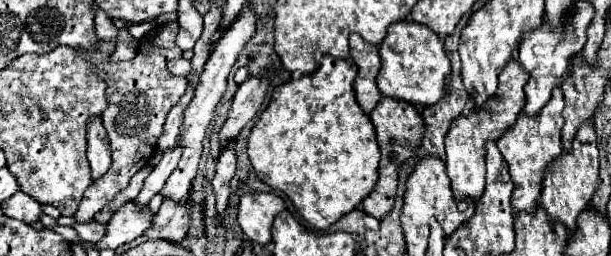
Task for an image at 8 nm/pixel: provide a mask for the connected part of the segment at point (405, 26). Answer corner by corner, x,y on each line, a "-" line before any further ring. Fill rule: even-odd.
412,20
396,22
388,28
384,42
380,44
382,70
378,74
378,88
382,96
402,100
414,106
432,106
440,102
450,84
450,60
444,52
442,40
430,28

